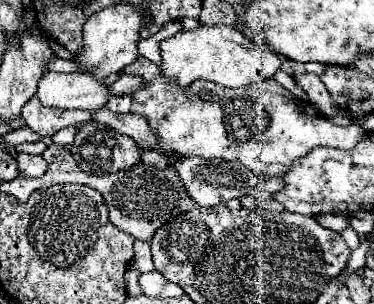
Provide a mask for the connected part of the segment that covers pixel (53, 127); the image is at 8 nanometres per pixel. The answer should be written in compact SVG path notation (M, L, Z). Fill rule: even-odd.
M32 97L22 109L22 119L40 137L52 137L56 131L60 131L64 127L86 123L90 119L90 111L48 109L48 107L40 105L40 101L36 97Z

